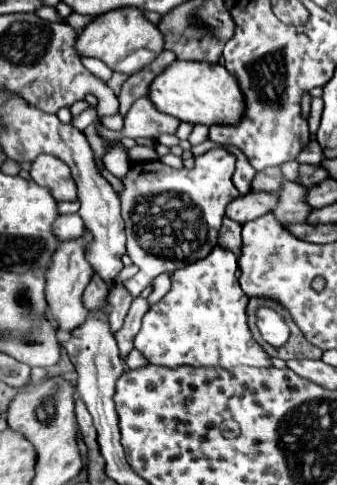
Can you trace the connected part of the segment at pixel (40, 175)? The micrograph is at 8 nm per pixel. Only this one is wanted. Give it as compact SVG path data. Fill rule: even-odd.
M38 155L30 169L32 179L48 189L56 201L76 201L76 183L70 175L70 167L54 155Z

